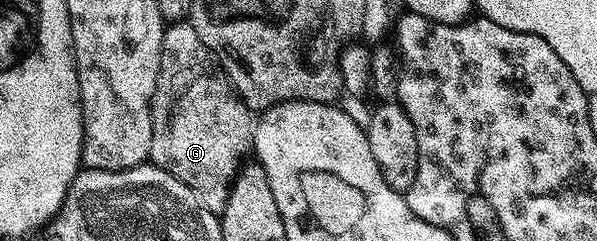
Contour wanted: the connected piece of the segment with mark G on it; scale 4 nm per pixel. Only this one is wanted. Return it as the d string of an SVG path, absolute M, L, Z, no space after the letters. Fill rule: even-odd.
M179 20L163 29L160 72L158 73L158 83L154 89L154 98L150 101L150 119L152 120L152 148L150 149L149 161L161 169L167 170L172 176L176 176L176 180L188 184L188 188L192 188L192 192L196 192L196 196L204 204L204 208L208 208L213 214L221 215L230 195L230 186L235 182L240 167L243 165L242 154L249 155L251 153L254 144L255 119L252 117L251 110L242 103L242 97L238 95L238 91L230 83L225 70L219 66L218 59L210 53L210 49L204 44L204 40L200 40L200 36L196 36L196 28L192 28L189 21Z

